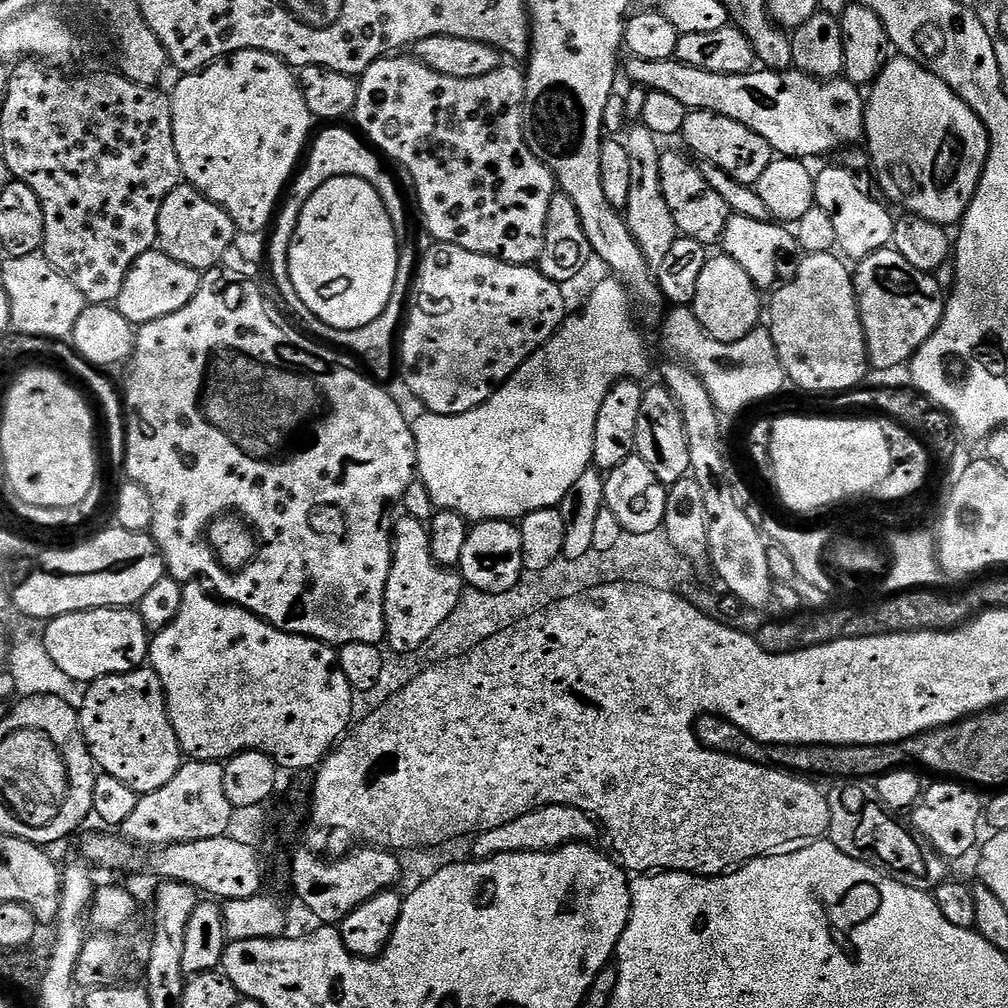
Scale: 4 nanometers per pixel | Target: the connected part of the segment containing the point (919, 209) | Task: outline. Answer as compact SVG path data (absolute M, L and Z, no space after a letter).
M896 54L889 59L884 65L879 76L876 77L871 85L870 91L866 96L866 149L871 156L871 171L876 171L876 180L880 183L880 188L893 200L896 204L904 207L905 213L921 216L935 224L943 224L945 226L959 225L964 219L966 210L970 206L970 202L974 198L974 194L980 185L980 179L984 173L986 166L986 158L988 157L988 132L984 128L983 122L974 114L974 110L966 102L962 102L962 98L958 98L958 94L954 94L954 90L950 90L950 86L946 86L946 82L942 82L942 78L938 78L930 70L926 70L923 64L914 62L910 58Z

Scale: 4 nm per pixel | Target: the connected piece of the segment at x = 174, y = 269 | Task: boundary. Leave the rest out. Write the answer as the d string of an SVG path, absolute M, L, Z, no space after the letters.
M153 250L142 254L132 264L126 274L126 282L122 282L122 294L114 301L114 307L120 311L133 326L149 324L158 318L166 318L166 314L174 314L194 298L200 289L201 273L190 266L182 266L182 262L174 262L166 253Z

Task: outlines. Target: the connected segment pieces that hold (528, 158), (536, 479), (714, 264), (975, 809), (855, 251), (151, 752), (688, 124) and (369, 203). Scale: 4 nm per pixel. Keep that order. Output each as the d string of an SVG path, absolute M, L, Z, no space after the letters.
M396 54L391 58L381 58L374 61L364 71L363 76L359 77L356 85L358 98L356 99L354 121L356 120L357 124L355 124L355 127L389 161L391 161L390 159L397 160L412 175L412 184L416 187L416 200L420 203L420 212L424 215L424 224L428 227L429 234L433 236L431 238L433 241L462 246L462 250L484 252L488 256L496 255L499 260L505 260L511 264L527 264L532 266L539 261L544 249L546 218L550 210L550 202L558 195L558 185L552 171L532 153L530 146L524 141L524 77L525 73L521 69L519 72L516 68L501 66L496 71L486 74L482 78L470 78L469 80L446 78L446 74L438 74L434 70L430 70L425 64L420 63L415 58L407 60L404 54Z
M615 278L607 279L597 282L596 289L589 294L588 301L584 304L584 309L577 316L575 314L569 315L559 330L556 331L556 335L551 336L505 384L497 388L495 394L482 406L457 416L423 414L424 416L414 420L412 433L416 439L418 480L430 494L432 503L437 509L445 512L456 512L469 522L479 522L481 520L516 522L525 516L529 516L534 510L546 510L560 505L568 496L568 491L574 486L574 482L578 482L578 478L582 478L582 474L589 471L592 464L592 451L594 450L594 422L598 422L598 410L602 410L602 402L606 398L606 394L618 381L640 378L640 375L648 368L648 352L644 349L644 340L640 337L635 322L632 321L634 308L630 303L628 290L619 280Z
M717 254L717 256L713 255L702 268L702 275L698 278L698 290L690 307L709 336L714 337L718 342L733 344L757 331L759 324L756 323L760 320L760 296L762 296L761 289L757 288L750 274L742 270L742 266L734 257Z
M948 778L941 779L939 782L941 784L932 784L929 788L927 785L921 791L920 799L911 809L910 824L920 839L930 845L939 856L943 856L949 862L955 862L962 859L972 847L973 851L981 839L982 800L980 804L979 798L972 793L975 791L963 783L953 782Z
M835 166L835 168L824 168L821 172L817 171L814 179L816 181L815 207L826 210L826 214L830 214L830 219L834 222L836 248L849 261L865 260L870 254L891 245L896 220L866 189L860 188L859 182L856 181L859 180L857 173Z
M141 666L135 668L133 672L123 672L122 674L114 674L113 676L103 676L97 680L93 680L91 684L83 689L84 701L78 704L80 714L80 732L84 735L84 741L88 743L88 752L99 771L106 776L118 778L118 782L126 782L126 786L130 786L138 794L158 791L160 787L166 787L167 783L174 778L177 771L182 765L182 753L180 743L172 729L172 723L168 717L168 705L164 702L164 687L158 678L158 674L153 672L151 667Z
M689 111L684 123L682 140L688 143L689 153L697 152L701 161L708 161L720 167L730 178L749 186L756 185L758 178L762 178L766 166L770 166L774 158L766 138L754 134L754 130L742 126L742 122L734 122L734 118L726 118L713 112Z
M343 176L330 178L306 202L300 211L296 233L289 246L289 274L293 289L297 291L300 304L308 307L323 323L323 327L338 331L356 331L374 322L394 294L402 257L401 241L396 239L396 227L374 186L362 178Z

